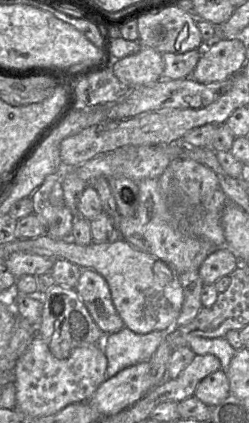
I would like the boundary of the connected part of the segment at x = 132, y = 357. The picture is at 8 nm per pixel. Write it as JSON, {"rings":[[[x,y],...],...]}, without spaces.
{"rings":[[[124,326],[117,333],[106,335],[103,340],[103,350],[108,360],[105,380],[127,367],[149,362],[167,333],[153,331],[136,334]]]}

